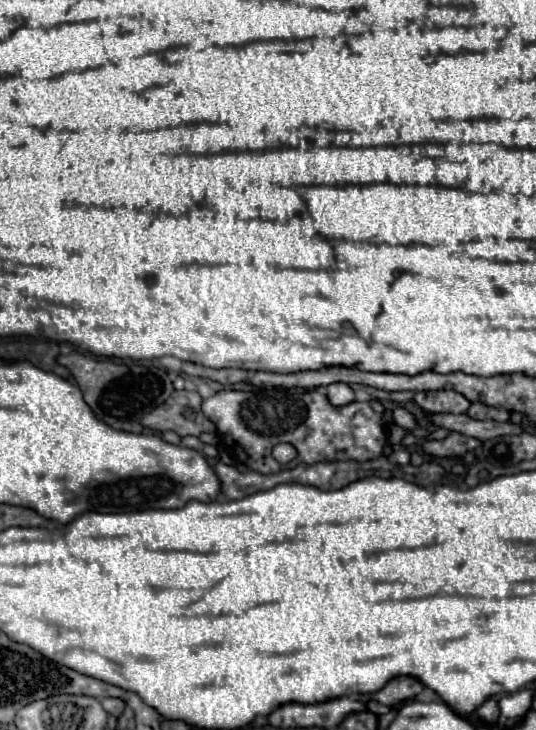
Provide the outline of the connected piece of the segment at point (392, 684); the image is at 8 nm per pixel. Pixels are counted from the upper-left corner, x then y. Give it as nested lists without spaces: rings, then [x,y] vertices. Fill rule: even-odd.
[[[398,676],[398,678],[392,678],[382,690],[374,692],[372,700],[386,704],[386,706],[396,706],[400,702],[416,698],[422,692],[422,688],[424,686],[418,680],[414,680],[410,676]]]

